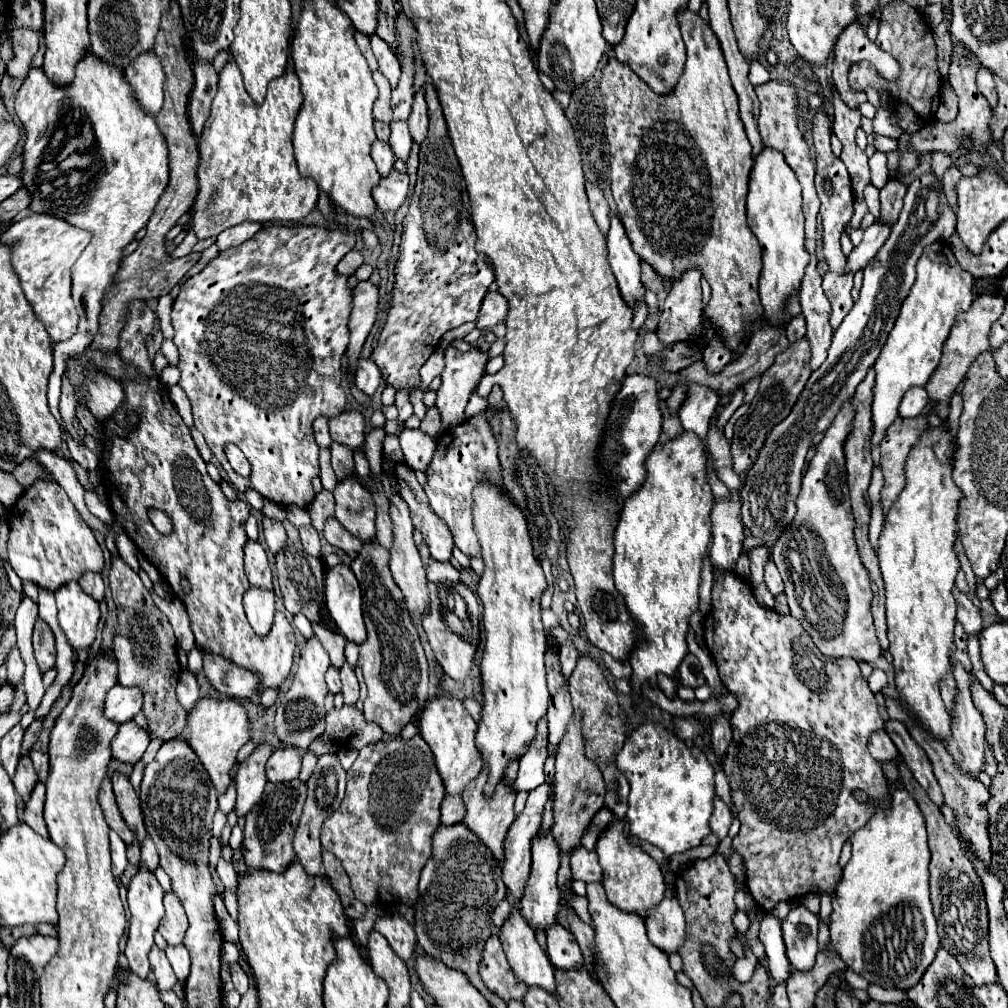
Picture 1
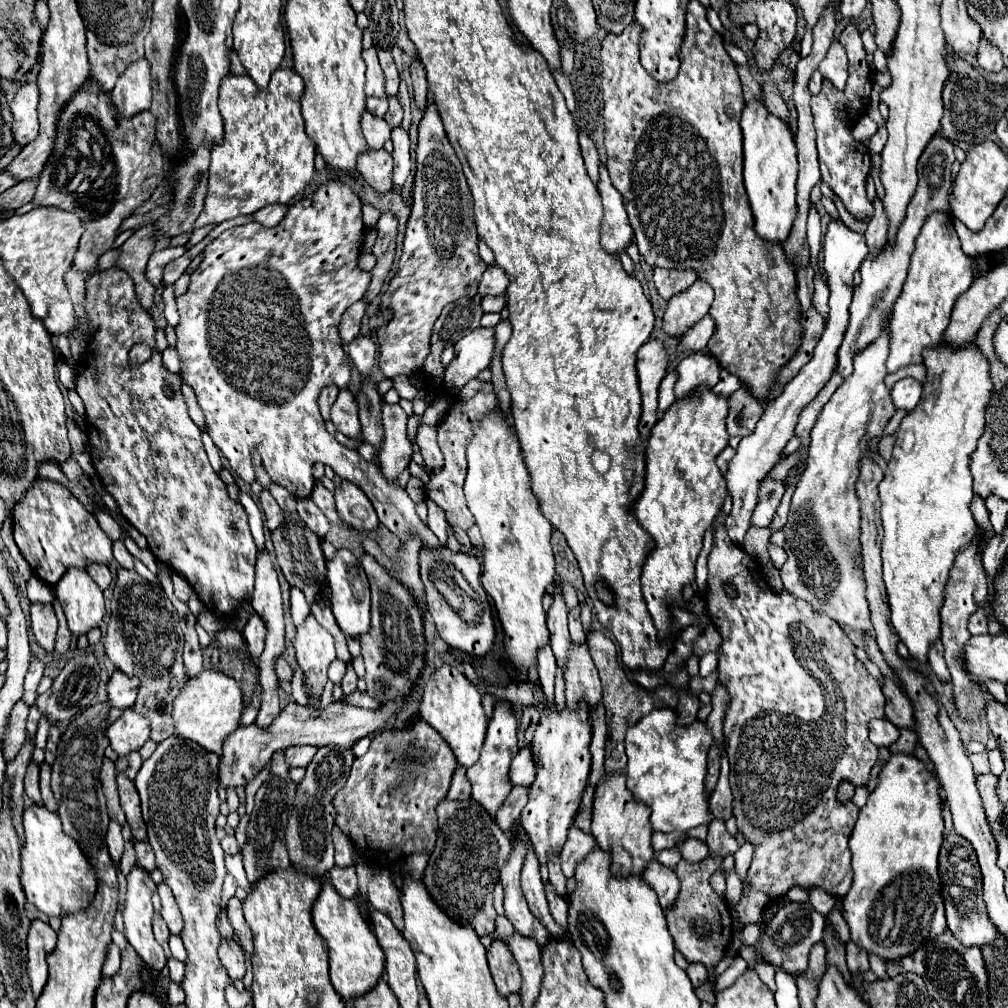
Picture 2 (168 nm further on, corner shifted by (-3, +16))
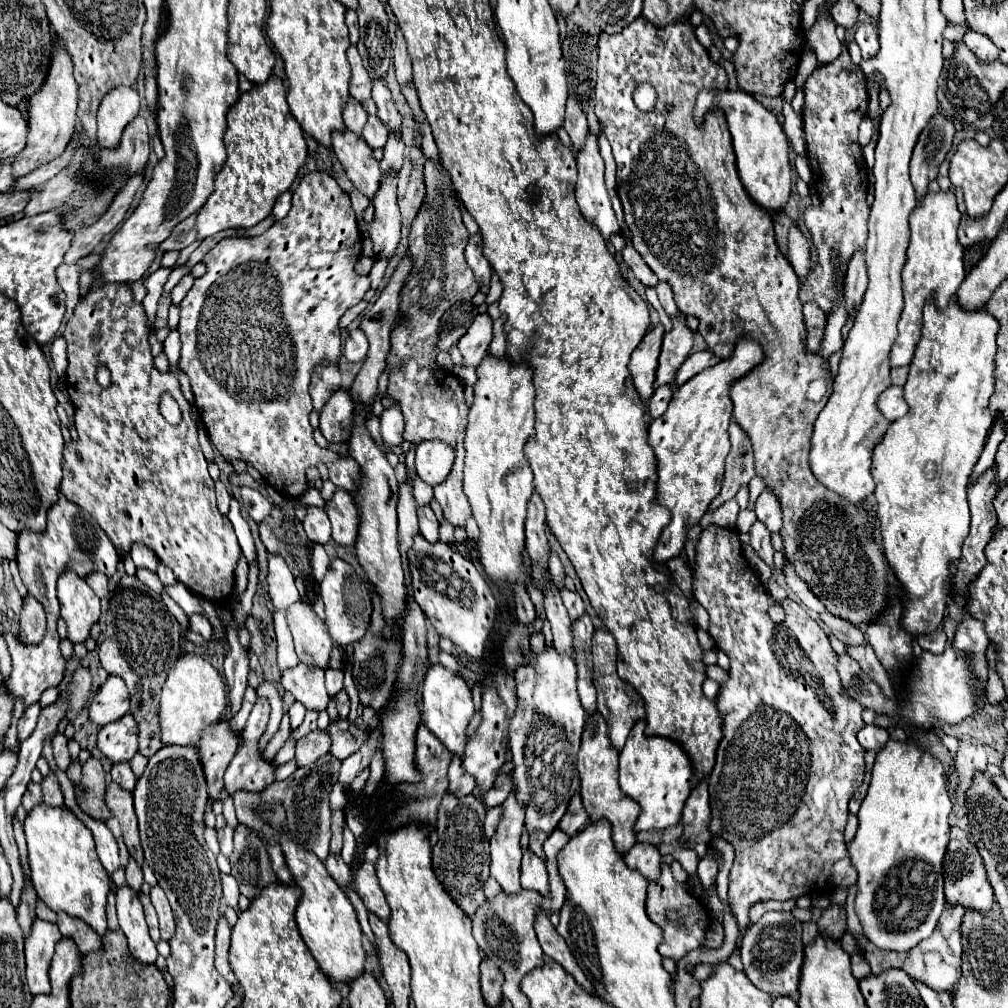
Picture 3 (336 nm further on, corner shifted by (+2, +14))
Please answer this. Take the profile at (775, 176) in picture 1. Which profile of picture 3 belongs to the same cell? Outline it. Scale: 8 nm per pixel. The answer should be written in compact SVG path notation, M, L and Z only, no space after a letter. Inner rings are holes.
M701 90L693 108L695 124L705 122L705 114L711 110L723 110L727 128L733 138L737 156L737 170L749 196L769 212L777 212L785 206L791 192L791 166L789 166L789 142L777 120L777 116L759 104L749 92L743 90Z

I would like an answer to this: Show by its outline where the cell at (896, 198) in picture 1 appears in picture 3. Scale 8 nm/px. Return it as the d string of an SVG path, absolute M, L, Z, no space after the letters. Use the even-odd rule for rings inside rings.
M855 252L849 262L847 278L845 278L845 298L847 298L847 314L859 310L863 302L863 294L867 288L867 270L865 270L865 254Z

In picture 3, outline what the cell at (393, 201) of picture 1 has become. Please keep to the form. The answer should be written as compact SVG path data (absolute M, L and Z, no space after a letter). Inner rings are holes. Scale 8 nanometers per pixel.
M351 130L333 132L333 152L341 166L345 168L349 180L357 190L361 190L369 200L379 190L379 162L373 158L371 148L363 142L361 136L351 134Z

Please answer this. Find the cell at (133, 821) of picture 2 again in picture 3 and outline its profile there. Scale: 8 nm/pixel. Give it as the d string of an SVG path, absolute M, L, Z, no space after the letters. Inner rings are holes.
M111 782L111 786L107 788L107 794L105 794L105 804L111 810L111 814L117 816L121 822L123 840L125 840L129 854L135 856L139 866L143 866L143 850L141 850L141 842L139 842L139 832L137 832L133 796L129 792L125 792L123 788L119 788L115 782Z

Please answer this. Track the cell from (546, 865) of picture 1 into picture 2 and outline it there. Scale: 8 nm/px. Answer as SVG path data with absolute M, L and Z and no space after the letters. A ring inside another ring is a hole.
M527 679L511 682L506 687L490 686L486 682L484 686L496 698L500 698L500 701L506 700L512 704L524 704L524 706L536 704L540 708L542 718L532 740L532 752L536 758L538 776L530 786L530 800L520 814L520 824L528 832L540 864L548 864L548 860L552 856L558 856L564 846L568 828L574 822L574 816L580 806L580 798L590 774L592 726L588 720L590 718L588 708L580 706L574 712L566 708L562 714L558 714L556 708L546 708L540 682L533 684Z

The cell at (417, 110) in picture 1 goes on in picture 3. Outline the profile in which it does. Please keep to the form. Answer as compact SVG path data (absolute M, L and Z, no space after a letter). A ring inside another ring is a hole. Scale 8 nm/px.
M399 28L395 34L397 34L397 42L395 42L395 52L393 52L393 66L395 66L397 80L405 84L411 80L411 56L407 52L407 42Z

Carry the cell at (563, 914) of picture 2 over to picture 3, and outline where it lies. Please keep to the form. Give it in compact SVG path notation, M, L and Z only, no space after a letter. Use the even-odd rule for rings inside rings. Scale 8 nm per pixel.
M523 848L521 858L521 886L527 890L535 890L543 896L547 896L547 870L541 858L535 858L529 848Z

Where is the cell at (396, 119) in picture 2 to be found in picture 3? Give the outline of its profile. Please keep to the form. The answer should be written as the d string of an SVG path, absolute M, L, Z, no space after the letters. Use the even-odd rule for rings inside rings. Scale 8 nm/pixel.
M369 116L367 126L363 126L363 140L367 142L367 146L371 146L371 150L375 148L383 148L387 142L387 128L379 122L377 116Z

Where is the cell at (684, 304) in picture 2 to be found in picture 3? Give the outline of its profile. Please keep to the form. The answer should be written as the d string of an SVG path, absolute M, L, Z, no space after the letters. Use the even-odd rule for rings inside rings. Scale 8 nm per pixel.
M681 314L679 318L673 320L673 330L667 332L663 338L655 386L675 382L675 374L677 374L679 366L687 360L691 348L693 348L693 334L685 324L685 316Z

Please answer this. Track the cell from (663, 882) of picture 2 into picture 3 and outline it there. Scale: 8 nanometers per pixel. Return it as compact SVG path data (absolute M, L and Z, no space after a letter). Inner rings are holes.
M635 842L633 848L623 856L625 864L637 872L641 872L649 880L659 878L659 866L661 866L661 854L657 846L649 842Z

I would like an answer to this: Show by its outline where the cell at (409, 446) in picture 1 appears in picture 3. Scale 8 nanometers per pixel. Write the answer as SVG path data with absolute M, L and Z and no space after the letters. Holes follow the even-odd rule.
M441 440L421 442L415 450L415 462L417 476L427 484L437 486L451 472L451 466L455 462L455 448Z

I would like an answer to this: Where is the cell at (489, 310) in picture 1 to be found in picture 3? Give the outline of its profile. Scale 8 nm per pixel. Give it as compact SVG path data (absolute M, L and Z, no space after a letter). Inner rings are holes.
M473 234L469 238L469 244L465 248L465 258L467 258L467 264L469 268L473 270L475 274L475 280L481 284L481 286L489 286L489 280L491 280L491 264L489 260L483 256L483 242L481 242L481 234Z

